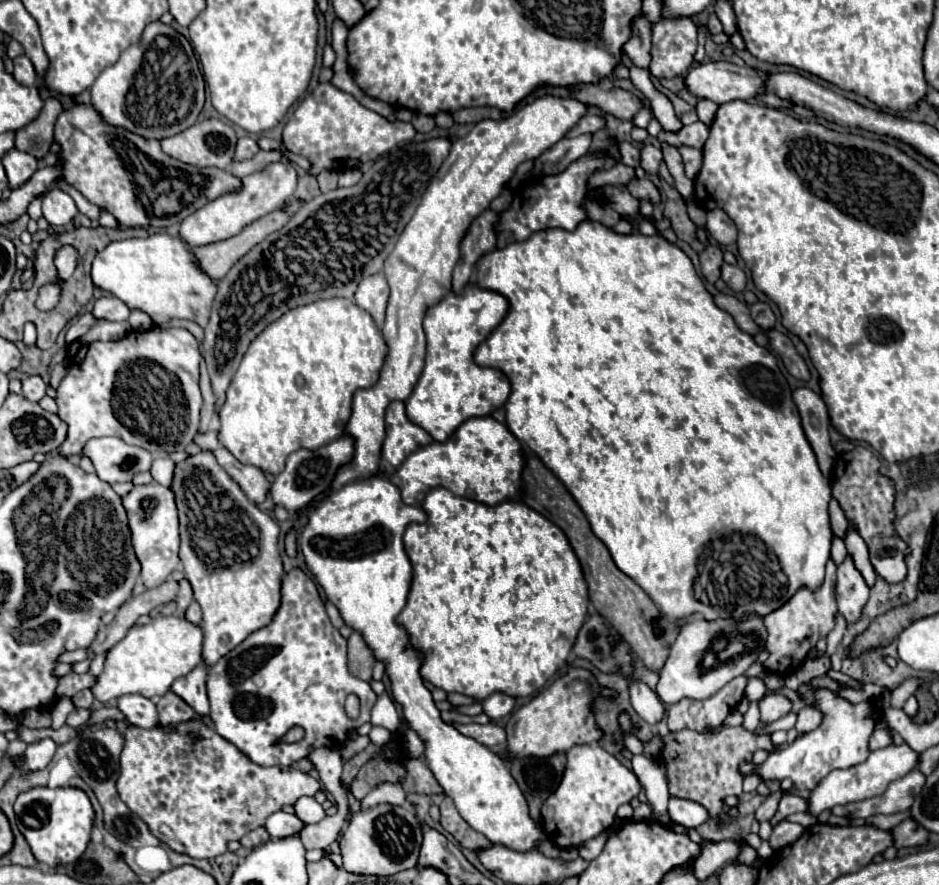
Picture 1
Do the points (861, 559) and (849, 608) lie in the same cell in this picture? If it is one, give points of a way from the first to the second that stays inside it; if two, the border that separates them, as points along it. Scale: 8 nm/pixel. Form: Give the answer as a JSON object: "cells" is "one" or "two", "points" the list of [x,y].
{"cells":"two","points":[[848,556],[851,556],[857,571],[861,573],[865,583],[870,588]]}

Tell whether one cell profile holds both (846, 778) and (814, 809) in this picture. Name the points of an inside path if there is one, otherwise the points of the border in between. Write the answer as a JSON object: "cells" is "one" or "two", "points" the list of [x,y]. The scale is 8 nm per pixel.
{"cells":"one","points":[[826,790]]}

